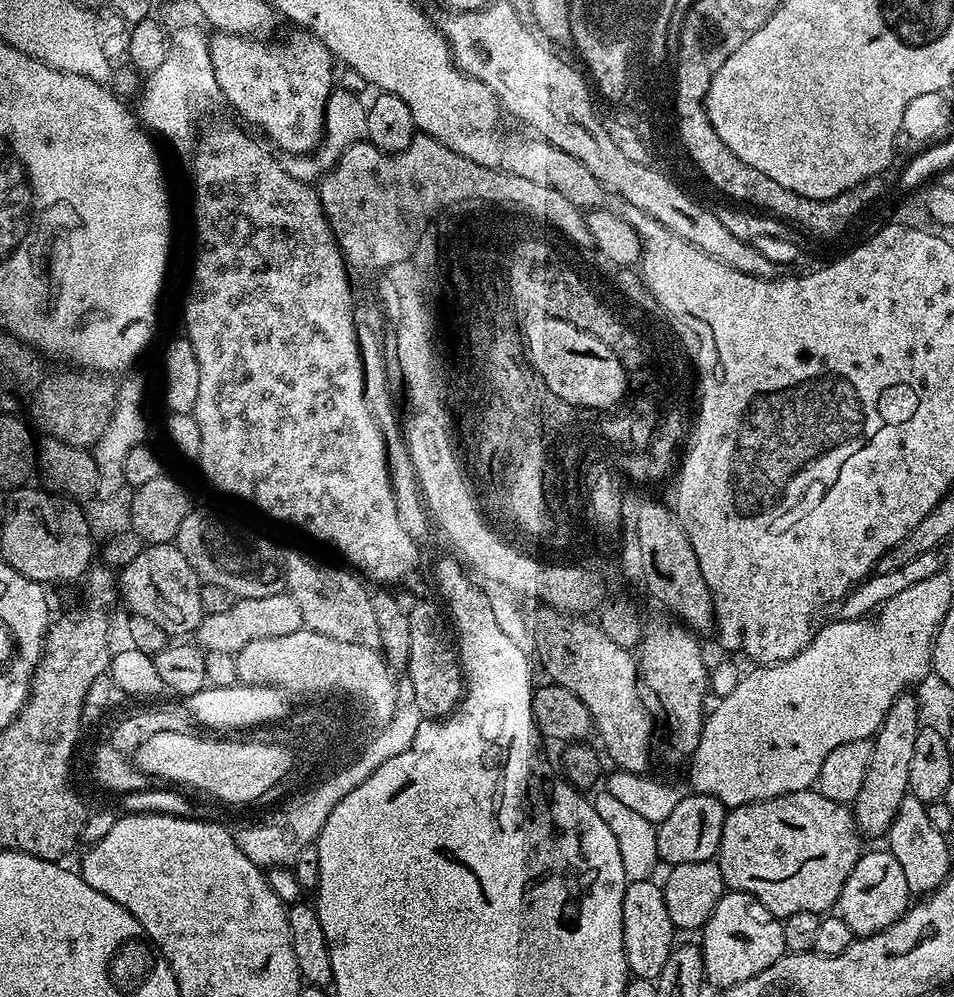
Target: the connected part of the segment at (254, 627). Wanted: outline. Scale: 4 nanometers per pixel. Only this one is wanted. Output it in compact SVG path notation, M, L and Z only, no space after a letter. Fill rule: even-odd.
M287 590L269 591L263 596L245 596L233 599L232 604L221 612L210 612L196 627L194 640L205 653L238 653L258 638L278 638L282 634L294 634L304 628L302 609Z

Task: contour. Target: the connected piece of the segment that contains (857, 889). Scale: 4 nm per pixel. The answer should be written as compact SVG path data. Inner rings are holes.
M865 851L854 866L854 870L850 870L840 891L838 914L844 919L846 926L850 926L853 934L860 938L873 936L875 932L884 932L910 907L906 874L902 874L898 858L894 858L891 851L883 851Z

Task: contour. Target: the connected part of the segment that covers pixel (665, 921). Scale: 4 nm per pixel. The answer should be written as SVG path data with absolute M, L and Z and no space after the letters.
M652 879L629 883L622 898L622 930L624 931L624 953L628 963L628 971L637 980L655 981L662 974L662 966L666 966L666 958L670 958L674 941L674 929L670 922L670 914L666 910L666 898L663 887L656 885Z

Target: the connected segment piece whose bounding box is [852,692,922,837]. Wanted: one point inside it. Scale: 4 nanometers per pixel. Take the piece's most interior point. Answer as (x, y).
(886, 783)

